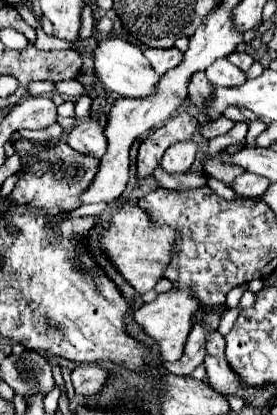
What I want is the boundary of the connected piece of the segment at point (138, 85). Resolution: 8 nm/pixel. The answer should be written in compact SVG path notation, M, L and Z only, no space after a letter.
M106 37L98 41L96 47L92 49L92 57L94 57L94 75L102 81L106 89L118 93L120 97L146 97L154 93L154 87L160 81L160 75L150 67L142 49L124 39Z

